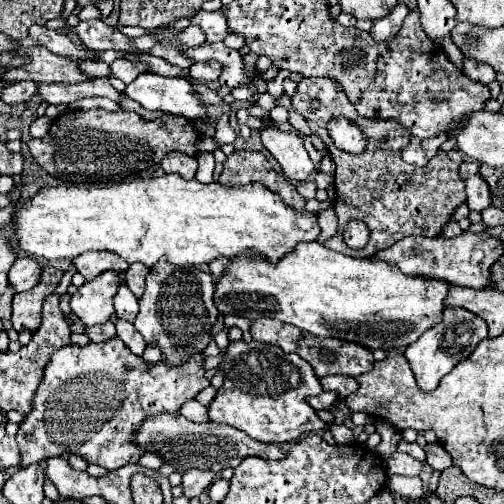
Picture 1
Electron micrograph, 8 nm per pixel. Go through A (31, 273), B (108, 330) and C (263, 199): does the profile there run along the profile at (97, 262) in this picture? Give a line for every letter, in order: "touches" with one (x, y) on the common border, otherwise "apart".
A: apart
B: apart
C: touches (104, 251)

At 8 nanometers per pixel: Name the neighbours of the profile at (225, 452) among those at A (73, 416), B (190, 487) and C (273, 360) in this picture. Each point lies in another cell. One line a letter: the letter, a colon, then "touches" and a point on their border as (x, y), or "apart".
A: touches (146, 419)
B: touches (200, 469)
C: touches (243, 432)

